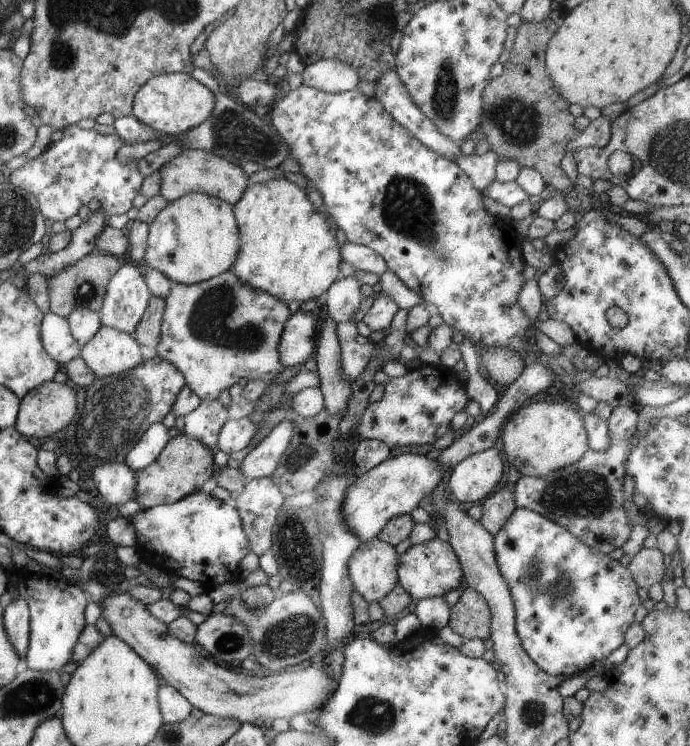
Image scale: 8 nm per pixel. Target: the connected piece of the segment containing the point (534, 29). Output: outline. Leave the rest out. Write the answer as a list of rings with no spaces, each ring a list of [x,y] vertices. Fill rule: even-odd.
[[[544,19],[539,23],[522,20],[516,27],[517,33],[508,60],[503,64],[500,76],[494,77],[483,92],[483,113],[478,131],[484,132],[490,148],[499,154],[500,159],[512,159],[522,167],[537,170],[547,184],[558,190],[572,190],[578,187],[560,167],[560,161],[566,153],[566,144],[576,139],[579,132],[574,128],[575,117],[568,111],[570,103],[562,98],[549,75],[545,54],[550,39],[556,34],[559,25],[553,19]]]

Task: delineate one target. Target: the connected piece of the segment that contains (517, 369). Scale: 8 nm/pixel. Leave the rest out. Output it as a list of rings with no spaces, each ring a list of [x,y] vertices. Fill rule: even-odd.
[[[494,347],[483,350],[480,363],[488,370],[489,378],[502,386],[511,385],[525,369],[521,354]]]

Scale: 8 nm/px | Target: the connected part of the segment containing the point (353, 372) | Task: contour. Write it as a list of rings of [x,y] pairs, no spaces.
[[[352,320],[337,323],[337,337],[343,373],[353,382],[365,370],[373,355],[374,337],[360,335],[356,323]]]

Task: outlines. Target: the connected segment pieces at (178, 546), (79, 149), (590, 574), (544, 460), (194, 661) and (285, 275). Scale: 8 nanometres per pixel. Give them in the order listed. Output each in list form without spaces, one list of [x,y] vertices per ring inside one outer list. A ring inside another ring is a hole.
[[[196,491],[174,503],[140,508],[136,514],[132,521],[137,532],[135,549],[142,561],[148,561],[171,576],[200,582],[207,591],[224,582],[237,583],[243,580],[240,562],[250,552],[251,544],[243,529],[239,510],[233,503],[216,499],[210,493]]]
[[[70,125],[62,130],[64,137],[51,143],[47,149],[10,172],[7,180],[39,200],[42,214],[48,220],[66,220],[85,204],[96,200],[108,216],[121,215],[132,208],[132,200],[139,193],[144,178],[138,171],[138,162],[125,164],[116,157],[125,141],[118,133],[102,136],[94,130]]]
[[[516,507],[504,526],[493,536],[496,560],[501,575],[508,584],[514,604],[515,604],[515,629],[522,639],[522,648],[530,655],[530,658],[544,672],[550,676],[560,676],[570,678],[578,672],[591,667],[596,661],[604,661],[608,655],[614,652],[625,642],[625,632],[634,623],[634,615],[638,607],[642,605],[638,595],[638,584],[634,580],[633,574],[623,566],[620,561],[615,561],[609,555],[592,550],[587,544],[579,541],[566,527],[551,521],[546,516],[542,516],[533,510]]]
[[[542,395],[512,413],[502,425],[502,442],[508,461],[522,475],[541,477],[578,462],[589,449],[582,412]]]
[[[116,591],[108,594],[100,604],[101,614],[108,621],[113,634],[121,641],[129,644],[160,676],[161,680],[173,686],[183,694],[196,708],[208,715],[216,717],[230,717],[241,723],[262,723],[264,725],[276,718],[289,720],[296,714],[310,716],[312,711],[320,710],[325,702],[330,700],[336,682],[325,673],[323,662],[312,664],[304,670],[292,672],[281,671],[278,673],[248,673],[241,669],[224,668],[215,659],[206,658],[193,647],[193,645],[178,640],[169,630],[165,622],[159,621],[143,604],[137,601],[127,591]]]
[[[286,178],[270,179],[250,185],[242,198],[233,206],[239,228],[241,245],[233,268],[239,280],[261,290],[286,304],[293,300],[306,302],[322,298],[324,293],[340,278],[341,247],[336,241],[336,230],[330,228],[329,211],[317,209],[308,199],[308,192]]]

